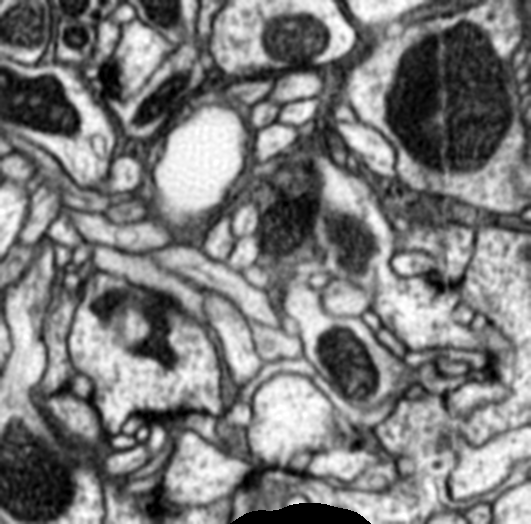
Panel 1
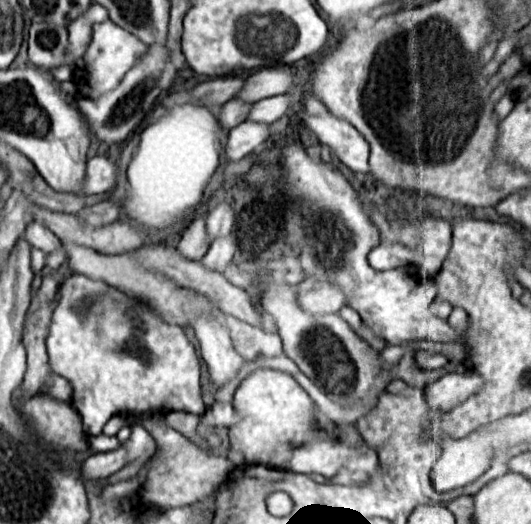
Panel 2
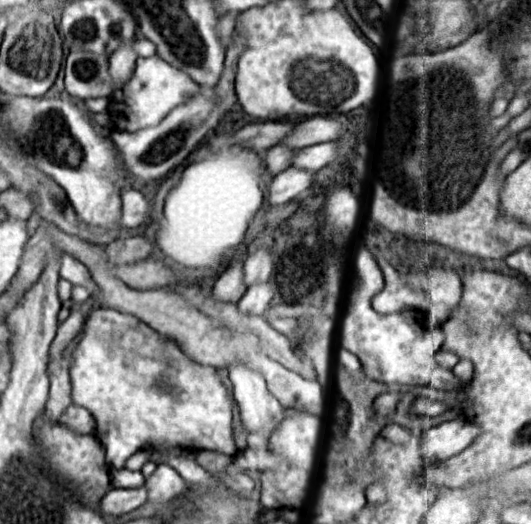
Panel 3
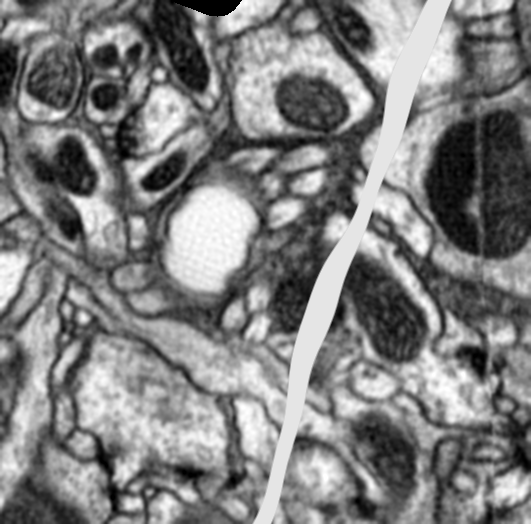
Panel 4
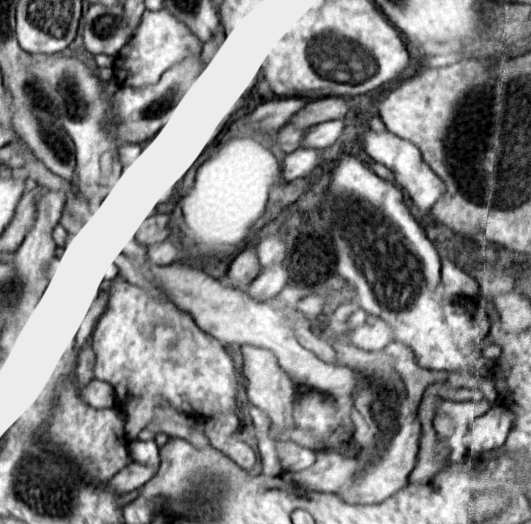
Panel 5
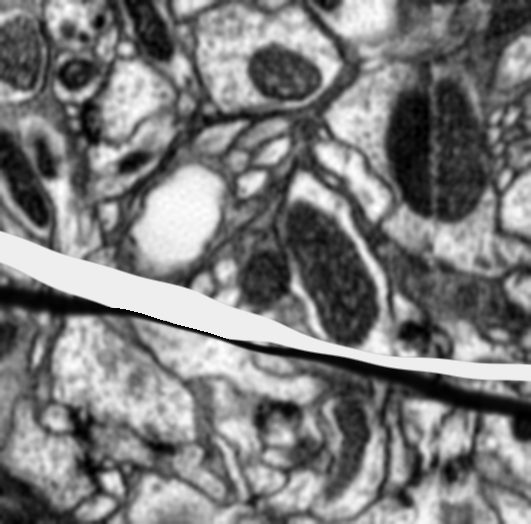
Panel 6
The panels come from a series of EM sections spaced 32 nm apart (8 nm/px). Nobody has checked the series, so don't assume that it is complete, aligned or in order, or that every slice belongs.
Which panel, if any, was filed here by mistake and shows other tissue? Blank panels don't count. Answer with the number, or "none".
none

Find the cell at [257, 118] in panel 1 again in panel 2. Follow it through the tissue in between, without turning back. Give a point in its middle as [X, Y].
[235, 112]

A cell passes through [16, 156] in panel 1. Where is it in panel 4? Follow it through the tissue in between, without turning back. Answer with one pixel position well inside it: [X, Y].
[22, 228]

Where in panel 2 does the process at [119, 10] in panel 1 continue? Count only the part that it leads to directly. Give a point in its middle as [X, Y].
[97, 14]

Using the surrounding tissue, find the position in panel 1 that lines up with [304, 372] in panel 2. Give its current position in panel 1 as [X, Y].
[324, 376]

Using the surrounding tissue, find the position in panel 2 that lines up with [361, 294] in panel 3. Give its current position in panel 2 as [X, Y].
[359, 252]

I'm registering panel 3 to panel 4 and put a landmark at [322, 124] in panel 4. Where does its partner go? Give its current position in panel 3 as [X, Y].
[330, 101]

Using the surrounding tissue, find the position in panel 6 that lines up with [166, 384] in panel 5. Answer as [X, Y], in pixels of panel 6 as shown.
[131, 417]

